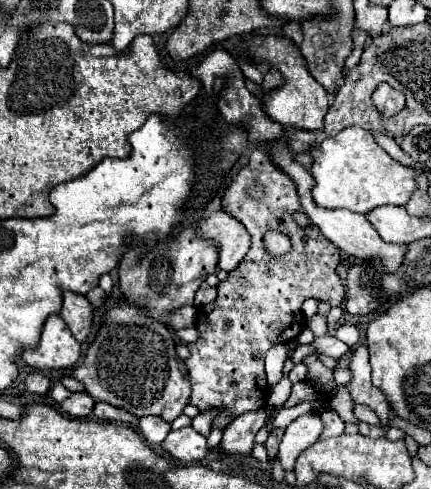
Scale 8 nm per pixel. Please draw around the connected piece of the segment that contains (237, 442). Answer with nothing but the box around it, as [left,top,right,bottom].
[220,408,264,454]

